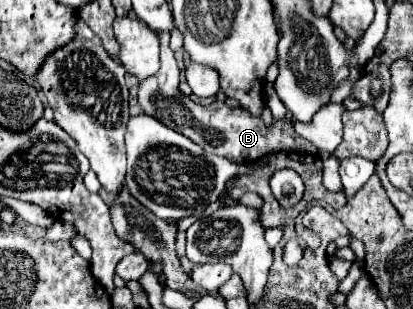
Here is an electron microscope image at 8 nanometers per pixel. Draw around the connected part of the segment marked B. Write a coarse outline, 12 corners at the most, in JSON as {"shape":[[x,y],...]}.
{"shape":[[170,33],[160,69],[138,89],[142,111],[234,163],[314,153],[294,119],[208,107],[178,89]]}

